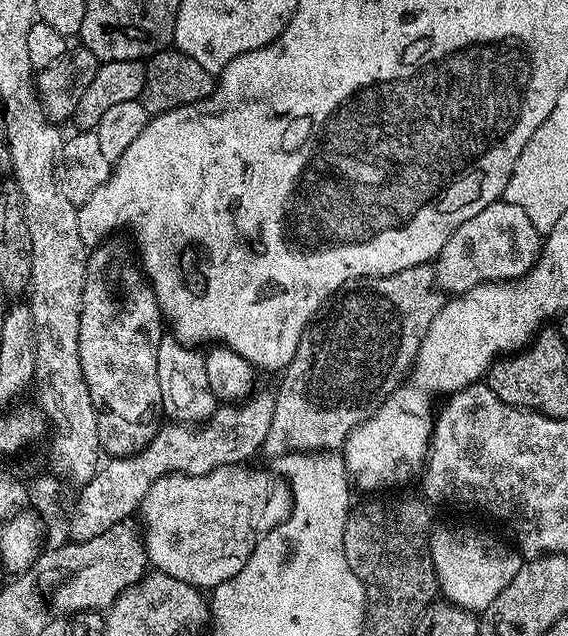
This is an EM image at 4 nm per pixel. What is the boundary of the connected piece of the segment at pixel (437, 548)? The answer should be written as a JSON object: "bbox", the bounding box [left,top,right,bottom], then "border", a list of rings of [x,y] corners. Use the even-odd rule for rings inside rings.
{"bbox":[430,527,523,613],"border":[[[438,527],[430,532],[430,556],[436,569],[440,595],[466,611],[484,613],[508,589],[508,581],[520,573],[523,556],[511,544],[478,527]]]}

